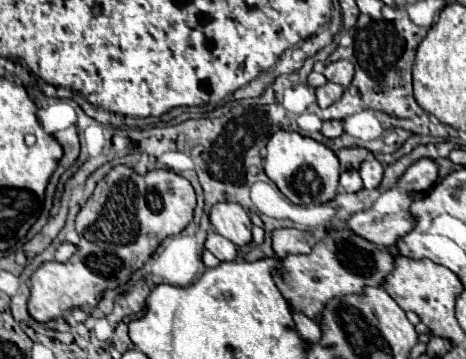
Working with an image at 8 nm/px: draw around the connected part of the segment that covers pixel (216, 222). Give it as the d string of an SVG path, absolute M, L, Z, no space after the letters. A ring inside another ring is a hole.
M219 202L211 208L211 224L213 230L231 240L235 246L247 246L251 242L253 222L249 212L235 202Z

